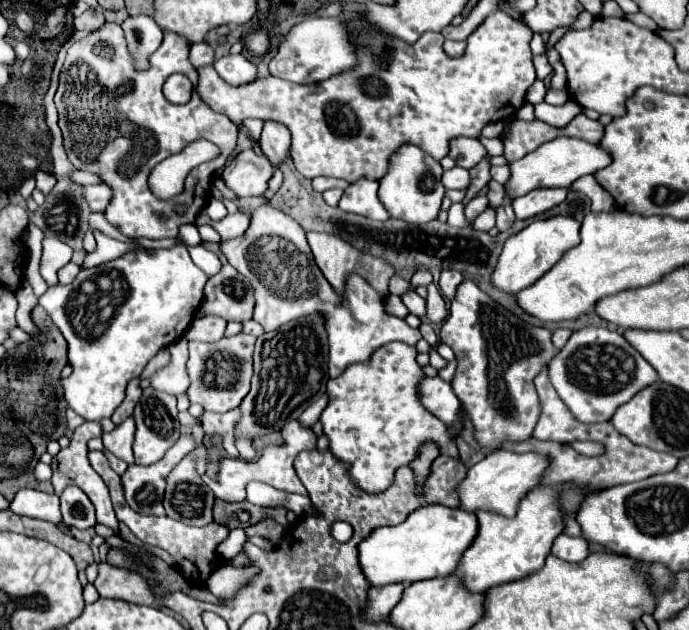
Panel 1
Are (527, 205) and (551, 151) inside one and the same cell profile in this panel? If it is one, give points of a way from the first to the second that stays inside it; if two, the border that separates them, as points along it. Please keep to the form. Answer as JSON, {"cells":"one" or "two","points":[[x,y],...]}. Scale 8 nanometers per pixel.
{"cells":"two","points":[[512,200],[516,199],[517,197],[522,197],[527,193],[530,193],[531,191],[533,191],[533,189],[547,187],[570,188]]}

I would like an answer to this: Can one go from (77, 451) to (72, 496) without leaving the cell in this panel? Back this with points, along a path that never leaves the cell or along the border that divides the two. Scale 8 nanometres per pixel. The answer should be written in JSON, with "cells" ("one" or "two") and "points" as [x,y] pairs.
{"cells":"two","points":[[60,496],[71,485],[76,485],[79,489],[82,489],[83,493],[87,494],[87,497],[89,497],[94,505],[98,523]]}

